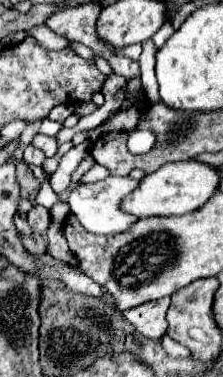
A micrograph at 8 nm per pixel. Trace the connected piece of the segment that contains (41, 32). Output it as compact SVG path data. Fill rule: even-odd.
M42 24L38 28L32 28L28 32L30 32L30 36L36 36L38 44L42 44L48 50L60 50L60 48L66 48L68 46L68 40L64 36L54 34L46 24Z

